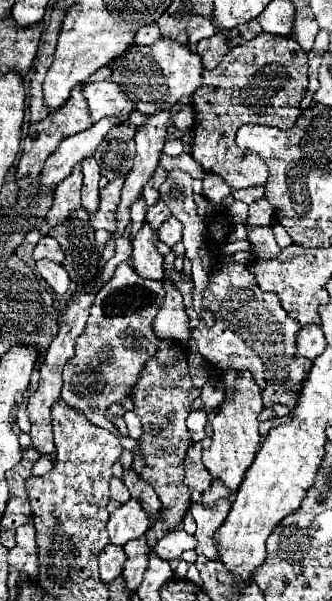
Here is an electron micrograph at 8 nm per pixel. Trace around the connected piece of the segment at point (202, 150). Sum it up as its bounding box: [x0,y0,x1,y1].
[191,33,307,191]

